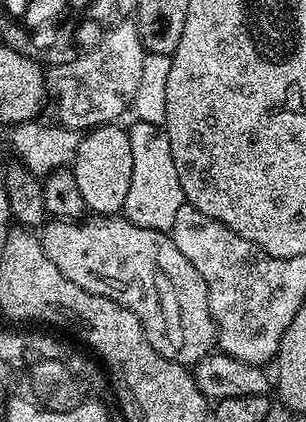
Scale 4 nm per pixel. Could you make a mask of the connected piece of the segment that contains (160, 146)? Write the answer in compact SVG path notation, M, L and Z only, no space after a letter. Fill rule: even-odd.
M135 124L127 126L130 152L134 155L134 172L130 175L130 191L126 191L126 203L122 213L138 227L170 231L174 227L174 219L178 219L178 211L186 202L182 183L178 183L178 170L174 168L174 155L170 155L168 132L159 125Z

